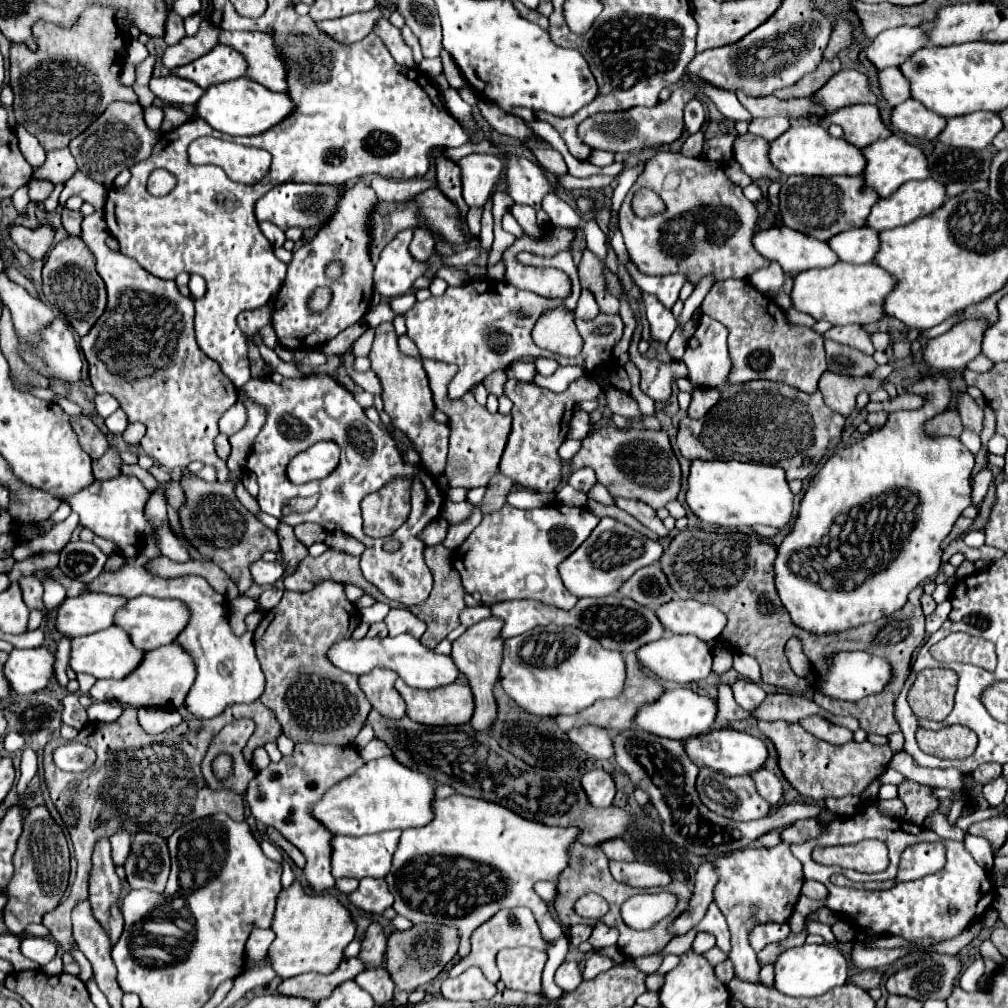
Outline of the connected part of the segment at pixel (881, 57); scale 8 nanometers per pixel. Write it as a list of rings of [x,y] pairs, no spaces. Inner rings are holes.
[[[896,27],[880,33],[868,47],[866,55],[878,69],[898,67],[908,61],[912,53],[926,47],[926,43],[928,37],[920,27]]]

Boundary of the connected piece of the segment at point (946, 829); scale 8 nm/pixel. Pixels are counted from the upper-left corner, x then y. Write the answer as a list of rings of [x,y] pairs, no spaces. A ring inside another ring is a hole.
[[[938,811],[928,813],[926,817],[930,821],[930,829],[940,837],[940,839],[954,839],[954,841],[962,841],[964,839],[964,831],[956,826],[948,825],[946,817]]]

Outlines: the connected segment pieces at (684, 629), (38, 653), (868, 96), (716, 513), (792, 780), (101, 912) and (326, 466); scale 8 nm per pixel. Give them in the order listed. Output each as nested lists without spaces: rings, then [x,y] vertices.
[[[674,599],[662,605],[656,615],[666,631],[674,635],[696,635],[704,641],[718,639],[728,621],[724,613],[712,605],[682,599]]]
[[[46,645],[36,649],[16,649],[4,665],[12,695],[30,695],[42,691],[54,675],[54,651]]]
[[[846,69],[836,73],[814,95],[814,99],[828,111],[836,111],[858,103],[878,103],[878,95],[872,93],[868,77],[856,69]]]
[[[692,461],[688,477],[688,507],[706,523],[716,523],[722,527],[752,527],[752,525],[770,525],[782,529],[788,525],[794,509],[794,493],[786,481],[784,469],[778,465],[762,463],[742,463],[742,461]]]
[[[758,721],[758,729],[776,745],[780,755],[780,769],[788,783],[800,795],[814,801],[824,801],[828,797],[840,799],[846,795],[860,795],[876,777],[884,773],[892,759],[892,749],[888,745],[874,745],[870,741],[830,745],[804,731],[798,723]]]
[[[100,839],[96,843],[92,855],[92,873],[90,873],[90,903],[94,917],[102,923],[112,943],[118,941],[122,933],[122,913],[118,905],[120,897],[120,879],[114,873],[114,865],[110,859],[110,843],[108,839]]]
[[[322,441],[290,461],[288,477],[296,485],[322,479],[336,469],[338,461],[340,461],[340,449],[336,447],[336,443]]]

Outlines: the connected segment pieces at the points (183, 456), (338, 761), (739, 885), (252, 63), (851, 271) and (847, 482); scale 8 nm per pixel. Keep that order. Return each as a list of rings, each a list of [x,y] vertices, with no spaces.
[[[94,211],[92,223],[82,223],[82,241],[96,257],[96,269],[108,289],[108,307],[98,323],[82,337],[82,351],[90,365],[90,381],[96,393],[110,393],[120,401],[120,407],[130,421],[140,421],[148,427],[140,447],[148,457],[160,465],[174,469],[184,469],[192,461],[202,461],[205,465],[214,465],[217,480],[230,481],[230,471],[226,461],[220,461],[214,451],[214,437],[218,435],[220,417],[238,401],[238,391],[222,373],[220,365],[212,361],[196,343],[194,337],[194,301],[180,295],[174,281],[164,281],[152,277],[142,269],[134,259],[126,257],[120,251],[112,251],[106,245],[108,227],[104,225],[104,213]]]
[[[296,743],[292,755],[282,757],[278,763],[272,763],[258,771],[256,777],[248,783],[246,799],[250,799],[250,813],[256,821],[276,827],[292,845],[296,845],[304,857],[306,867],[304,875],[312,891],[324,893],[334,887],[330,855],[332,855],[332,833],[324,829],[312,817],[312,805],[338,781],[352,775],[364,765],[364,759],[354,749],[354,745],[316,745],[316,743]]]
[[[788,843],[776,847],[746,847],[726,857],[720,857],[714,863],[720,875],[720,881],[714,889],[714,901],[724,913],[730,927],[732,953],[728,955],[730,961],[734,963],[736,977],[748,983],[760,983],[758,979],[760,965],[754,949],[748,943],[748,935],[758,923],[768,923],[768,921],[784,923],[792,915],[792,909],[800,897],[800,889],[804,881],[802,865],[790,853]]]
[[[232,31],[226,41],[248,61],[248,77],[270,91],[286,91],[286,65],[280,57],[272,35],[252,31]]]
[[[838,261],[832,267],[810,269],[796,275],[792,289],[792,303],[798,311],[810,313],[818,321],[826,319],[832,325],[850,325],[850,323],[870,325],[886,315],[884,299],[894,289],[894,285],[898,285],[896,277],[884,271],[878,263],[852,265]]]
[[[964,321],[924,347],[924,363],[936,369],[936,377],[928,375],[908,387],[910,393],[924,391],[928,403],[918,411],[894,411],[882,429],[870,431],[862,441],[838,449],[810,481],[800,503],[798,519],[790,535],[778,547],[776,557],[776,589],[794,625],[810,633],[840,633],[856,625],[878,621],[904,607],[908,593],[920,583],[936,575],[940,567],[942,539],[950,533],[960,513],[972,505],[970,473],[974,455],[954,437],[930,439],[922,433],[922,423],[932,415],[944,413],[952,401],[950,375],[964,369],[968,361],[980,355],[984,321]]]

